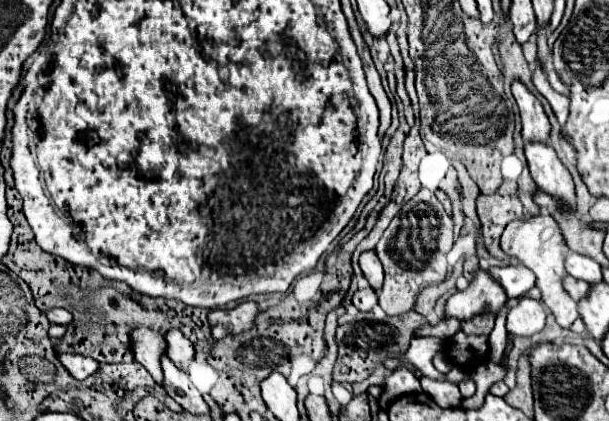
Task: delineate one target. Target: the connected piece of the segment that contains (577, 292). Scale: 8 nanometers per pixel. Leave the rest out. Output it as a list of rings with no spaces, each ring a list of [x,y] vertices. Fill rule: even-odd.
[[[564,276],[564,290],[574,298],[574,300],[580,300],[584,298],[584,294],[588,294],[588,282],[580,282],[572,276]]]

